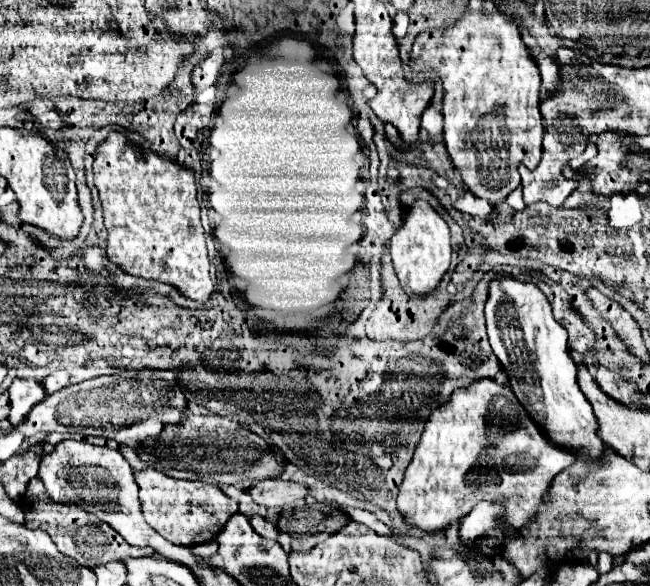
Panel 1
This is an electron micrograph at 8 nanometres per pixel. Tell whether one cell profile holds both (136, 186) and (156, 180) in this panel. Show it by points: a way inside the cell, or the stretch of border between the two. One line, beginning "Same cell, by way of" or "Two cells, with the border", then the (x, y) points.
Same cell, by way of (144, 180)

